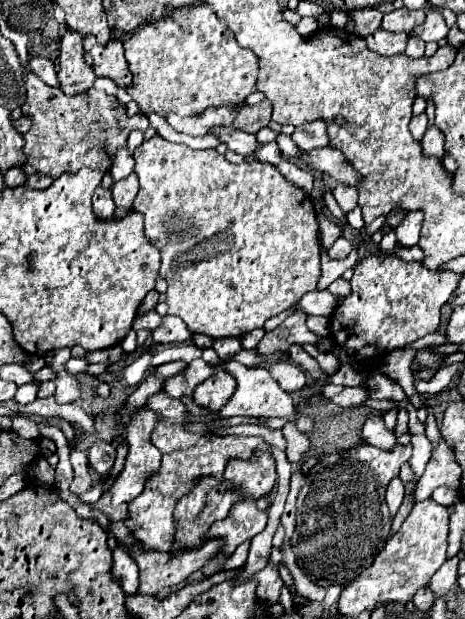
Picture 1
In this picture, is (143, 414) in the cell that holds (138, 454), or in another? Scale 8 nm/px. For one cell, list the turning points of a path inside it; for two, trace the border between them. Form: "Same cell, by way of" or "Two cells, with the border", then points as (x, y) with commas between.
Same cell, by way of (139, 425)

